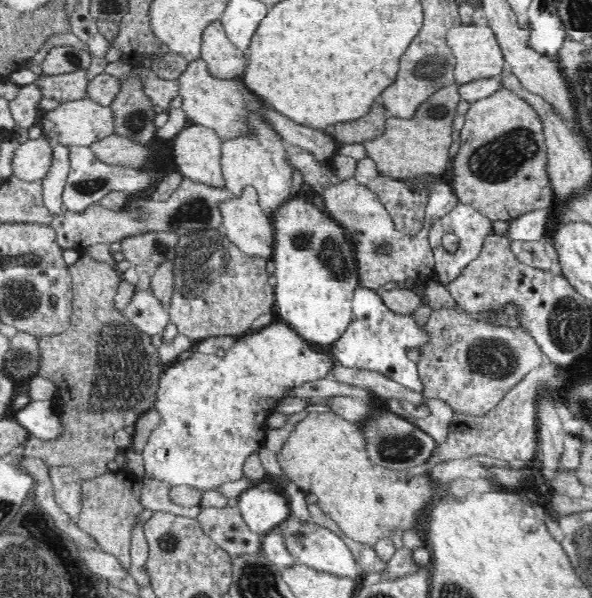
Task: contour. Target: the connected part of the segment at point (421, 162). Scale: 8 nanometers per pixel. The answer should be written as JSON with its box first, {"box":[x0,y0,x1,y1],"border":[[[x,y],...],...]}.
{"box":[361,84,462,178],"border":[[[446,84],[444,89],[437,89],[425,102],[418,106],[409,119],[391,115],[386,119],[381,135],[361,139],[361,150],[376,162],[376,167],[386,175],[393,177],[428,177],[441,178],[449,166],[449,146],[453,121],[456,117],[457,103],[462,100],[458,85]]]}

